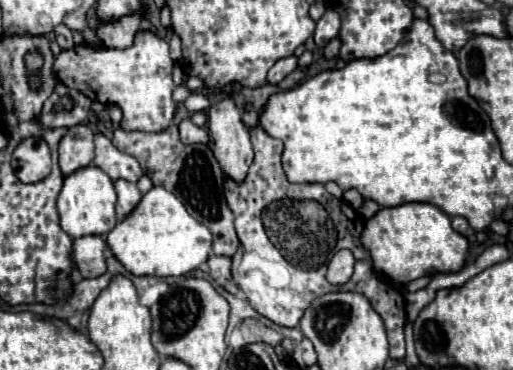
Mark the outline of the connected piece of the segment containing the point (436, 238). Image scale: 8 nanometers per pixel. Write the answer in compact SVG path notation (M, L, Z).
M425 202L379 210L379 214L365 222L361 242L369 250L373 266L397 284L407 284L429 274L459 272L471 256L469 240L451 228L451 218L437 206Z

